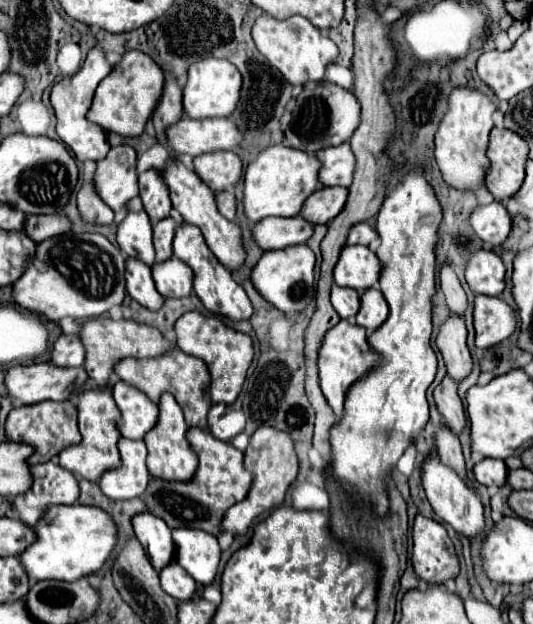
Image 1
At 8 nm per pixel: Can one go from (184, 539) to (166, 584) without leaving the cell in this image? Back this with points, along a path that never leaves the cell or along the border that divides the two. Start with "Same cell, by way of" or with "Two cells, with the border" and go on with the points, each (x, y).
Two cells, with the border (175, 559), (176, 563), (181, 568), (184, 568), (184, 571), (195, 580), (200, 588)

